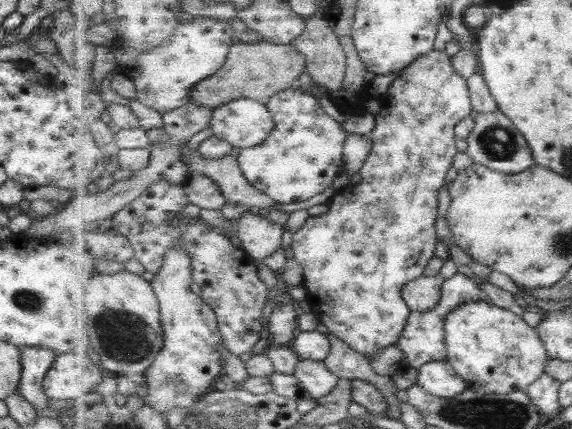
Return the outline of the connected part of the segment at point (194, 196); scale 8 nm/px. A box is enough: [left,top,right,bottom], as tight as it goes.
[184,173,229,210]

